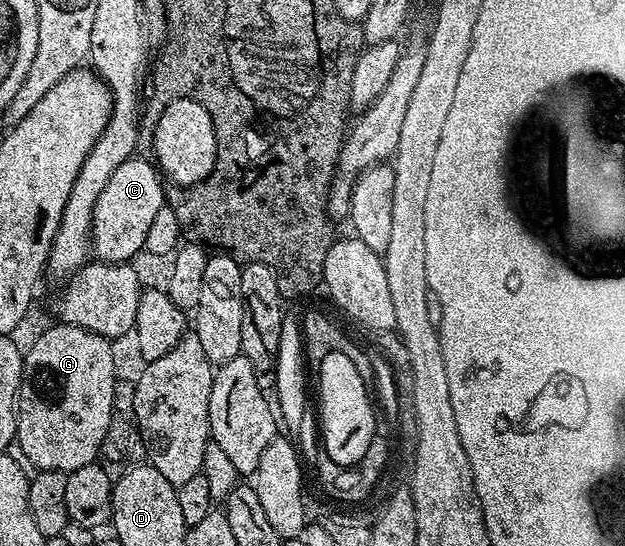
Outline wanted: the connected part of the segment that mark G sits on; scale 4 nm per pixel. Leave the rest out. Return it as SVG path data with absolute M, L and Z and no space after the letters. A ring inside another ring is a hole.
M55 325L40 333L22 357L16 448L35 469L69 474L99 459L114 413L116 373L113 347L106 337L80 326Z

